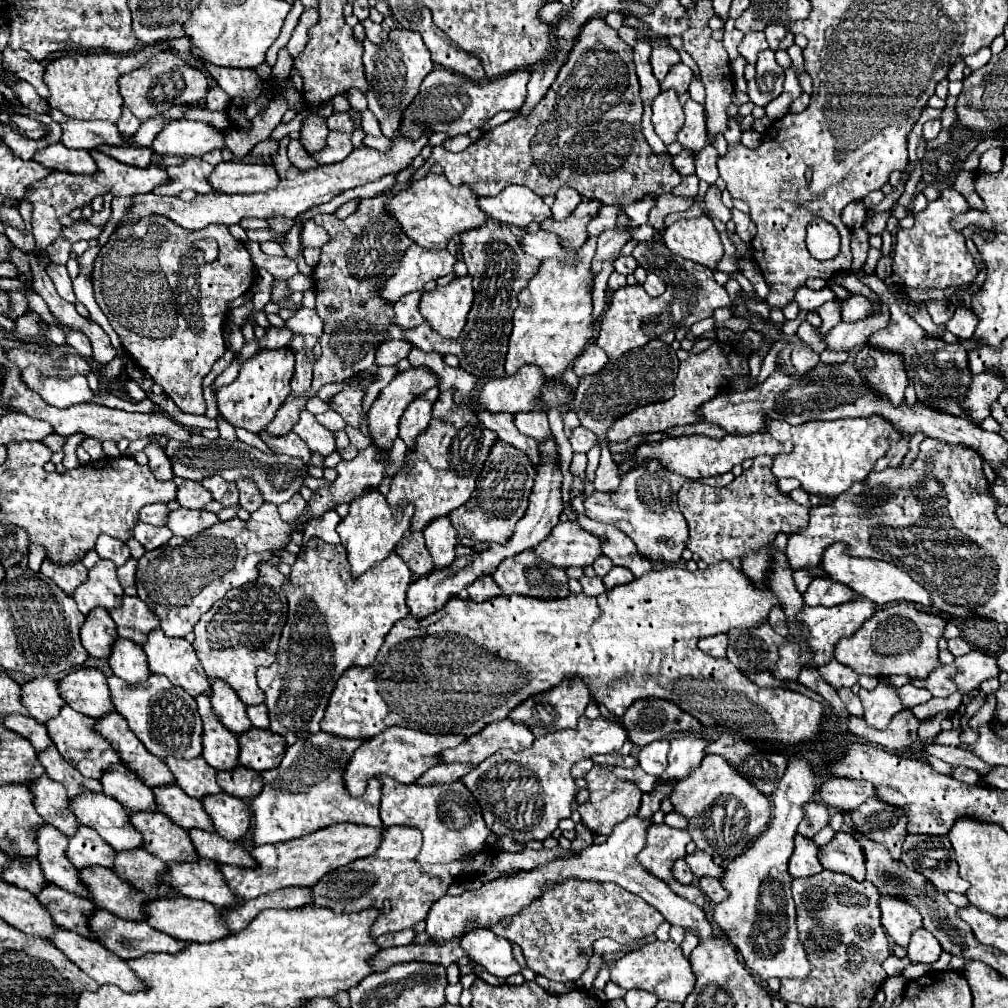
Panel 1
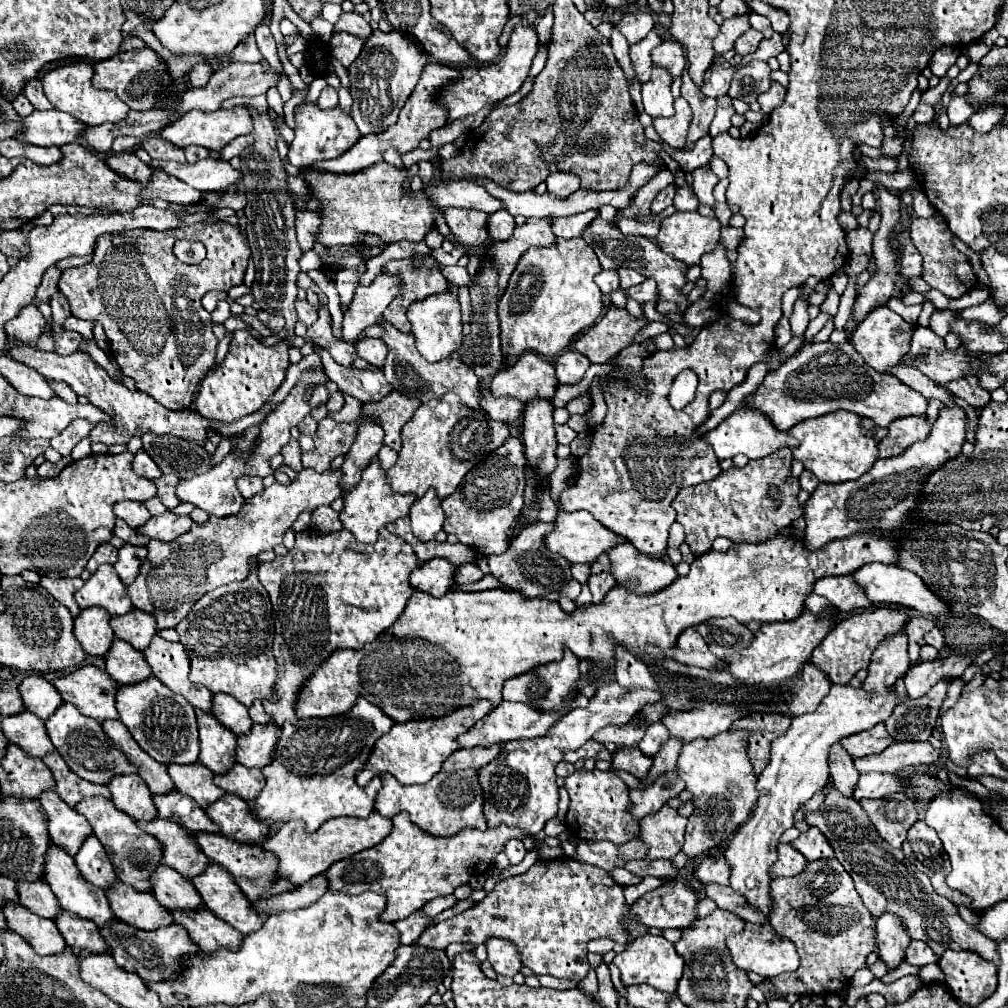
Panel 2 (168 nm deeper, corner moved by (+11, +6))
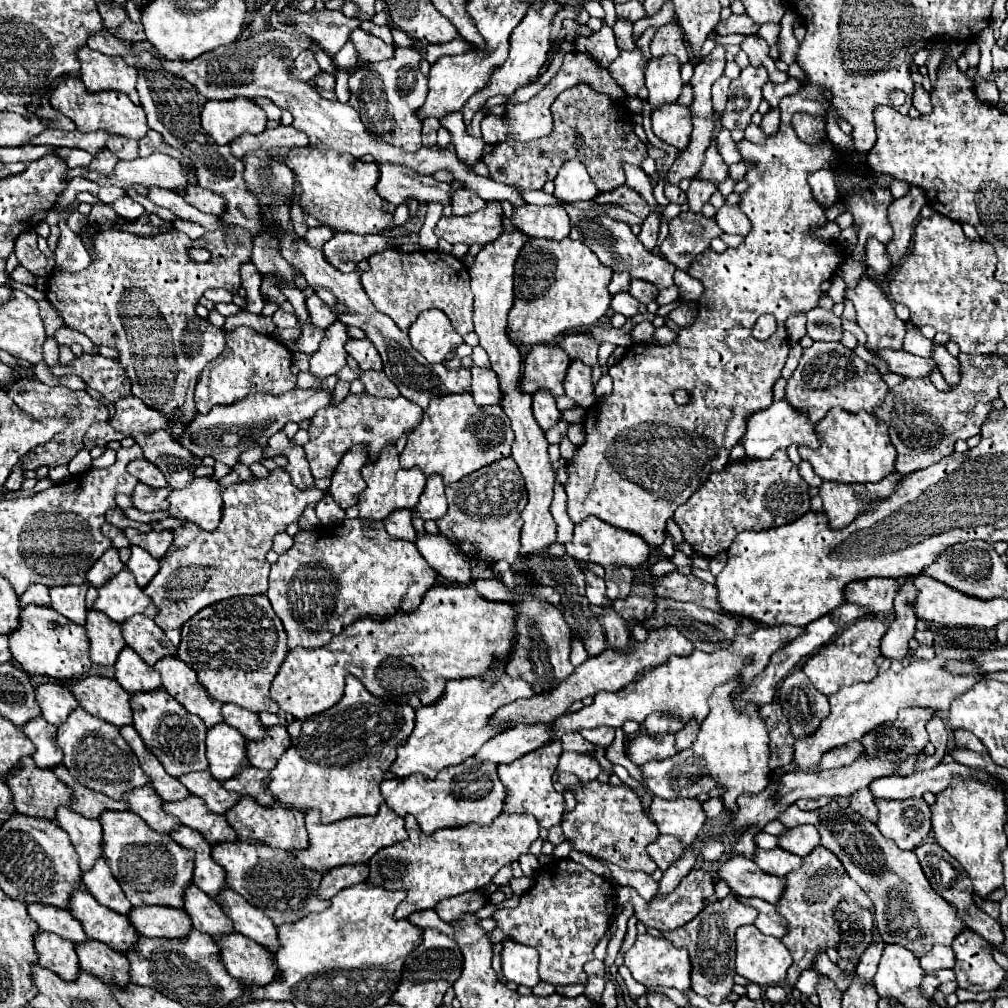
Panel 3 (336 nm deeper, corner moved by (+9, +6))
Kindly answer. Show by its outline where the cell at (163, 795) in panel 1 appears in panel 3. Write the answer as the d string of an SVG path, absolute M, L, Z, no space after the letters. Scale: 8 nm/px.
M194 795L178 803L164 803L164 809L178 817L182 825L200 831L212 845L236 841L236 831L228 825L226 817L212 813L206 803Z

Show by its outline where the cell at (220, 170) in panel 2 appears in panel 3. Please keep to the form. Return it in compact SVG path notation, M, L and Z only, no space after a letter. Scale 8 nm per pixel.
M152 153L150 157L138 157L134 161L118 161L110 175L102 175L98 171L88 171L82 175L98 185L114 185L114 187L162 187L162 189L176 189L180 185L188 185L186 169L180 165L178 159Z

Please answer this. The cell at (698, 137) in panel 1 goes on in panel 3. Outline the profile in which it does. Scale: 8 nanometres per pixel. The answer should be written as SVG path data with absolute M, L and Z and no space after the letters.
M672 103L670 107L658 107L652 111L652 131L654 135L676 147L678 151L686 149L692 133L692 115L686 105Z

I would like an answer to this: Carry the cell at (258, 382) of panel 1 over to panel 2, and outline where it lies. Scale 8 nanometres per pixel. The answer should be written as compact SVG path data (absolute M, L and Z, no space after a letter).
M234 331L226 359L202 379L202 387L196 399L196 411L206 419L222 423L234 423L244 415L256 413L284 381L284 371L288 363L290 361L286 343L280 341L268 347L252 337L248 331Z

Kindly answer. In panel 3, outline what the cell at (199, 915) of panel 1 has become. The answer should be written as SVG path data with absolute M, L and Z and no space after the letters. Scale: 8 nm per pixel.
M232 933L226 937L214 937L214 941L222 951L226 971L240 983L264 987L278 975L278 967L274 967L270 951L244 935Z

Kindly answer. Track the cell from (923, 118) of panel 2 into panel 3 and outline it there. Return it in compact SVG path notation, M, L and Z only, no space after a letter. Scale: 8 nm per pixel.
M916 85L916 87L914 87L914 107L916 107L922 115L926 115L926 113L932 111L932 105L930 105L930 93L924 91L922 85Z

